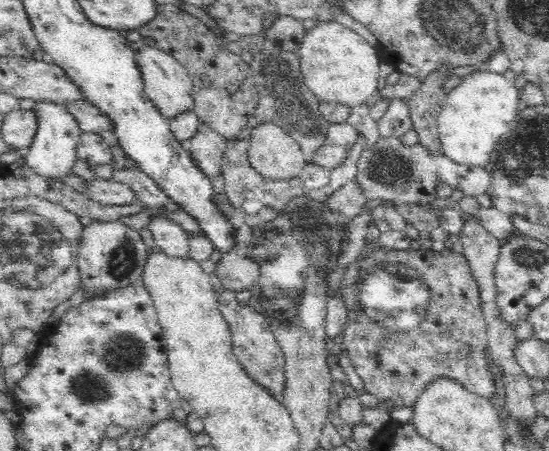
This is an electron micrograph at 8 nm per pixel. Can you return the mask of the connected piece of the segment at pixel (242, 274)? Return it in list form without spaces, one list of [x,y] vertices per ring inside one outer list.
[[[232,249],[222,254],[214,272],[226,289],[239,292],[259,280],[259,263]]]

